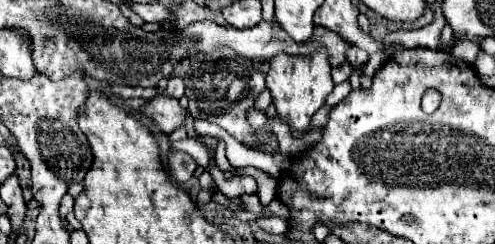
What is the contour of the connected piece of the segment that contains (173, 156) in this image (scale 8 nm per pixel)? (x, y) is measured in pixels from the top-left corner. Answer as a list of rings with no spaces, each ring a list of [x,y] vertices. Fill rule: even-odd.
[[[172,151],[168,157],[168,165],[172,169],[172,179],[178,183],[186,183],[196,171],[194,159],[182,151]]]

